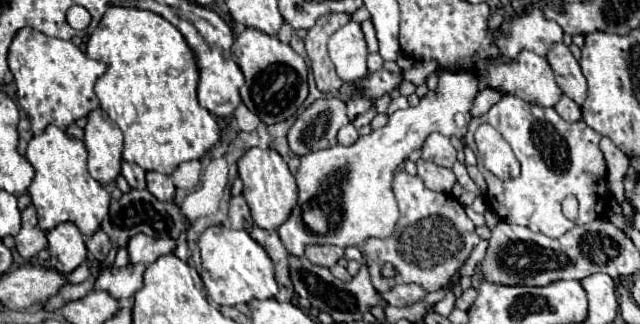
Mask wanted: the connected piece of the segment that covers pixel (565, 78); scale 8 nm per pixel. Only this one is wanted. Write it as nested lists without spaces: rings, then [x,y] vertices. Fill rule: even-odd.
[[[555,43],[547,53],[547,61],[555,71],[555,79],[563,95],[571,97],[577,105],[581,105],[587,97],[587,81],[581,73],[577,59],[571,55],[569,47],[563,43]]]

